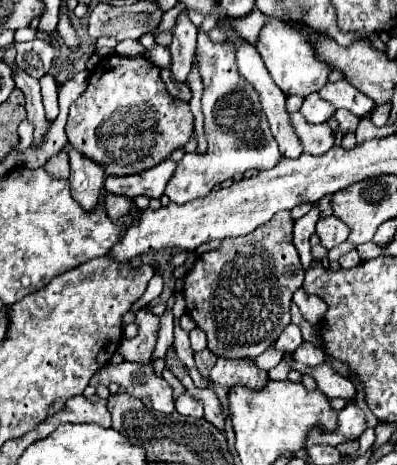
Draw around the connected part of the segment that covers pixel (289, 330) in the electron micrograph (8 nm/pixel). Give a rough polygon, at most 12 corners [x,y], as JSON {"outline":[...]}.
{"outline":[[296,324],[284,328],[274,348],[292,354],[302,342]]}

